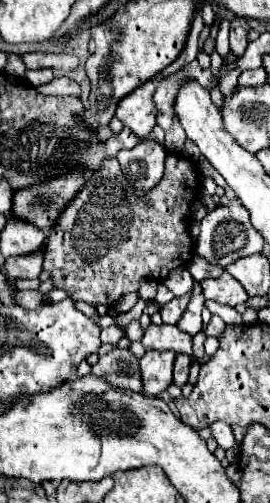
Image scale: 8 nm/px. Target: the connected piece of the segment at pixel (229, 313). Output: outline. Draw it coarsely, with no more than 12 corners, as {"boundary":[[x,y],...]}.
{"boundary":[[206,301],[210,313],[224,319],[226,325],[244,323],[242,315],[228,305]]}

